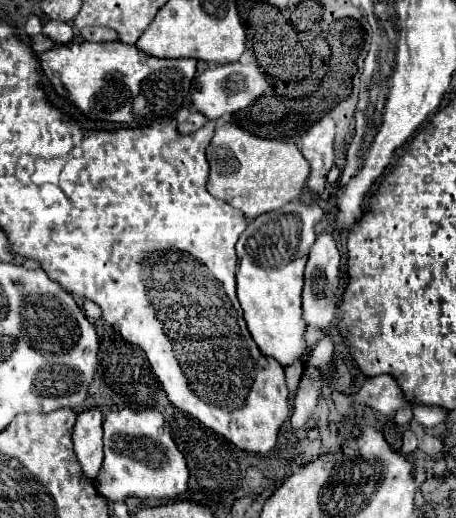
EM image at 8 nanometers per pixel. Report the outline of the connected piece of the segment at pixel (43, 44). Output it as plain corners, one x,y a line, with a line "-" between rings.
38,34
31,38
31,47
33,51
38,54
53,48
55,45
55,42
43,34

